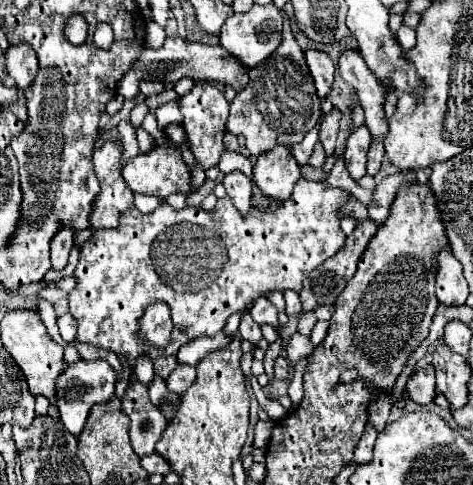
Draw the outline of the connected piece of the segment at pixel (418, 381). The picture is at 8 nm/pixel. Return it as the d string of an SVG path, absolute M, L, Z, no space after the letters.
M426 365L418 369L410 379L408 379L408 395L412 401L420 405L428 405L436 397L436 371L434 365Z

